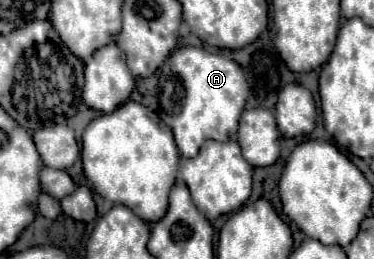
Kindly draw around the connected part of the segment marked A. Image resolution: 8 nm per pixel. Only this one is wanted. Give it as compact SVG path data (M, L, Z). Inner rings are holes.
M182 46L174 50L160 68L160 120L172 128L182 158L192 158L204 140L228 142L236 136L238 118L248 96L248 82L242 68L228 56L202 48Z

